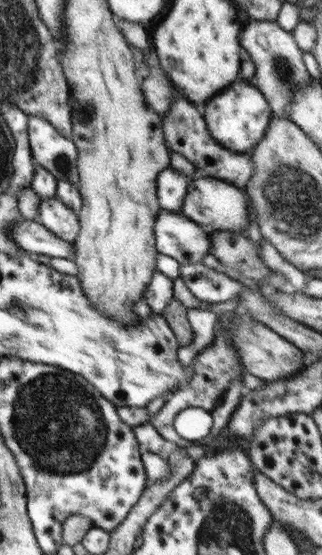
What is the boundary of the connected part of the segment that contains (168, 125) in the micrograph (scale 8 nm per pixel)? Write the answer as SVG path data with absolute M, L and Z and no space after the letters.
M182 96L172 100L172 106L167 110L163 118L163 133L166 146L169 150L182 154L197 168L203 170L203 174L228 181L231 185L245 188L250 177L254 174L254 163L251 153L232 152L218 144L208 132L207 124L195 104L190 103Z

